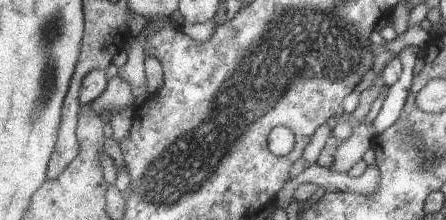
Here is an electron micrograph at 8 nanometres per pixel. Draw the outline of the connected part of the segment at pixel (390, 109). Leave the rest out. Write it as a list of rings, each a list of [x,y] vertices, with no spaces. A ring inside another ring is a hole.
[[[406,46],[398,54],[404,66],[404,72],[400,75],[400,80],[388,88],[388,93],[384,97],[384,102],[377,117],[373,120],[376,130],[382,134],[387,128],[398,122],[408,98],[410,98],[411,88],[414,84],[414,64],[418,62],[412,46]]]

